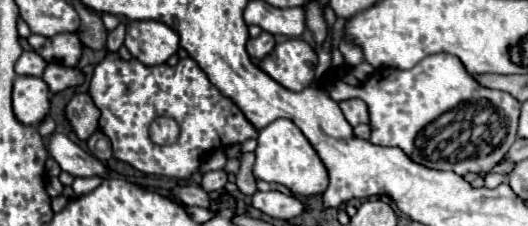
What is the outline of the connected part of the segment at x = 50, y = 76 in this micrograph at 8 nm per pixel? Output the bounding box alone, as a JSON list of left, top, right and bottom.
[42,64,84,92]

